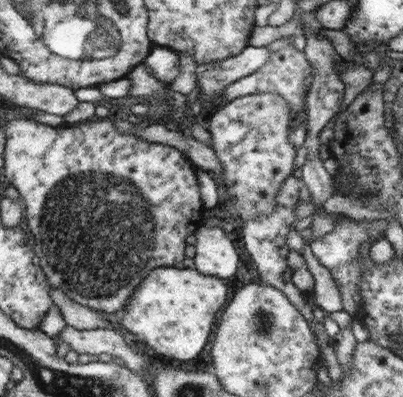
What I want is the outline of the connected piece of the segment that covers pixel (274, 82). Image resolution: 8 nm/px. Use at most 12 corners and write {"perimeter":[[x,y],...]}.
{"perimeter":[[292,42],[256,73],[236,79],[230,100],[277,92],[302,113],[312,67]]}

